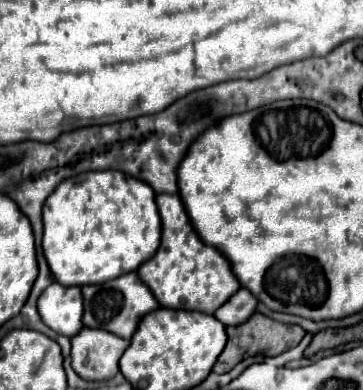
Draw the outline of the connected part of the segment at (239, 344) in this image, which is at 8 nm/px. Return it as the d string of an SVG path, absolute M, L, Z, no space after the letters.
M254 313L246 323L238 325L238 327L226 327L226 333L228 333L228 343L214 365L214 373L226 373L244 357L254 357L254 355L276 357L276 355L288 351L290 347L296 347L302 341L302 337L306 335L306 331L300 325L284 325L284 323L272 321L270 317L266 317L262 313Z

